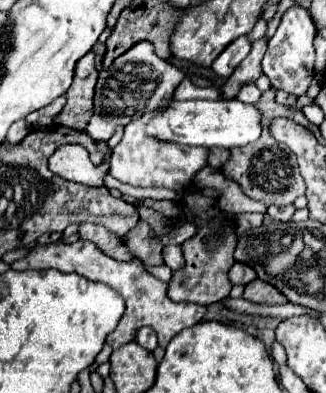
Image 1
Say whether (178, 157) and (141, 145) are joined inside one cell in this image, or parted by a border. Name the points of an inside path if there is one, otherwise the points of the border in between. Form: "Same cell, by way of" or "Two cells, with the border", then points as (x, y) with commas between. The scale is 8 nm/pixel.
Same cell, by way of (159, 157)

